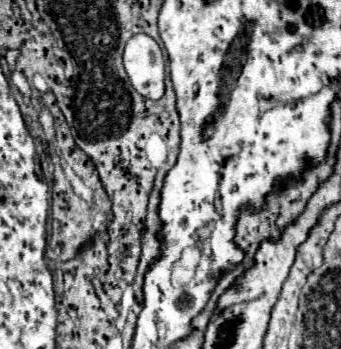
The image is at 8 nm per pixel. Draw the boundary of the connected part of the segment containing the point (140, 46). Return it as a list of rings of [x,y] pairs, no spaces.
[[[135,34],[125,46],[123,60],[129,80],[141,96],[159,100],[165,94],[166,59],[151,36]]]

